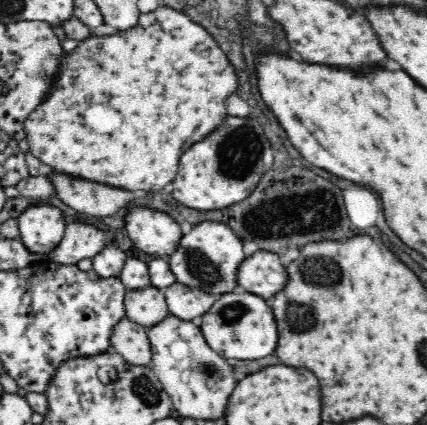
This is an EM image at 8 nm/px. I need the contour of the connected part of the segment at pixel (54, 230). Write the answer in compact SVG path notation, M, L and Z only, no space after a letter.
M32 205L18 217L18 241L33 257L46 258L64 238L66 223L62 211L50 205Z

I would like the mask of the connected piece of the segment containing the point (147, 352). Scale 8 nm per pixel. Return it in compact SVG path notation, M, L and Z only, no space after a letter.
M126 317L114 327L111 336L112 350L136 366L150 366L153 361L153 350L149 329Z

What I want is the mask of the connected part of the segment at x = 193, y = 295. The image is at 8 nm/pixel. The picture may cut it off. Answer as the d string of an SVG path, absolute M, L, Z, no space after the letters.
M178 282L163 291L171 314L187 321L198 316L203 317L216 300L213 294Z

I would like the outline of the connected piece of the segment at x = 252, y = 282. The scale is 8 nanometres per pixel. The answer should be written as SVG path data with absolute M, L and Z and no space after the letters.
M256 251L242 264L240 289L269 300L284 290L288 284L288 270L282 266L282 258L276 252Z

